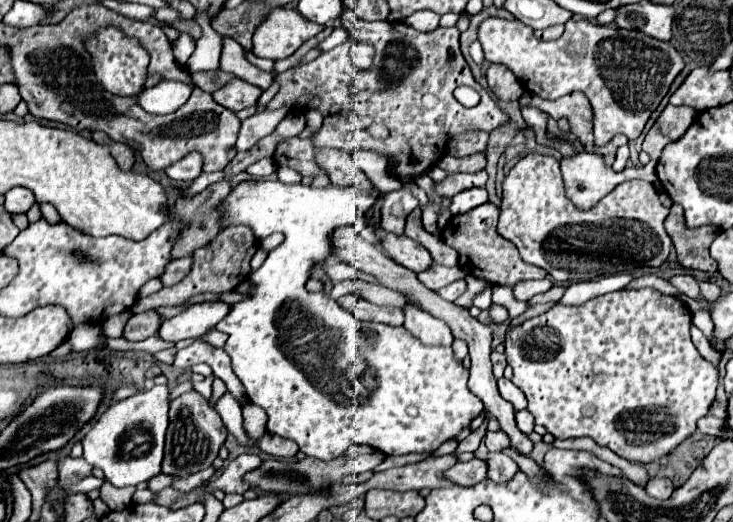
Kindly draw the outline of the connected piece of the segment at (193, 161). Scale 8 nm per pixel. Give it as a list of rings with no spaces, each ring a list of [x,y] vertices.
[[[189,152],[185,158],[171,164],[165,172],[177,182],[193,182],[203,172],[203,156],[199,152]]]

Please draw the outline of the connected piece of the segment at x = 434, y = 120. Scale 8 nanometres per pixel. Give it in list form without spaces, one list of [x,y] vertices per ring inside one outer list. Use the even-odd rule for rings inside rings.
[[[349,10],[343,12],[341,20],[343,26],[353,32],[353,42],[363,42],[375,48],[373,66],[369,70],[353,72],[351,76],[339,76],[339,80],[345,78],[343,82],[331,82],[329,70],[323,70],[323,56],[319,56],[321,80],[317,80],[317,60],[275,76],[279,90],[269,100],[267,110],[287,106],[295,112],[317,110],[323,114],[323,126],[311,138],[301,140],[293,136],[277,144],[273,158],[279,166],[289,166],[303,178],[317,178],[327,174],[315,160],[317,150],[337,148],[349,154],[357,150],[373,150],[387,158],[395,178],[417,178],[429,172],[447,154],[447,142],[455,136],[491,132],[507,122],[507,116],[493,102],[489,92],[475,82],[459,48],[459,28],[439,26],[431,32],[419,32],[405,22],[365,22]],[[457,86],[471,86],[479,92],[481,102],[473,108],[465,108],[453,96]],[[373,122],[387,126],[391,136],[387,140],[371,138],[365,128]]]

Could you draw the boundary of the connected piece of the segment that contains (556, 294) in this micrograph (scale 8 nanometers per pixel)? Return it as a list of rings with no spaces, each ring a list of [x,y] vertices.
[[[559,284],[559,286],[553,286],[549,292],[531,298],[529,302],[531,302],[531,304],[539,304],[539,302],[557,302],[557,300],[565,294],[565,290],[567,290],[567,286],[565,286],[565,284]]]

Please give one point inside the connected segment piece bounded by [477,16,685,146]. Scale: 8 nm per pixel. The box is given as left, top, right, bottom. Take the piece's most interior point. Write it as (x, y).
(625, 76)

